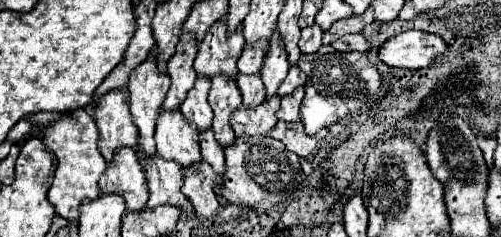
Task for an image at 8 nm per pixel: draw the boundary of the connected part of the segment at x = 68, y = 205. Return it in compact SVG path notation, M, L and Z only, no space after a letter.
M76 109L72 113L60 115L58 121L52 121L44 129L44 143L56 155L56 173L52 187L48 191L48 201L54 205L56 213L68 221L78 219L80 203L84 199L96 199L100 195L98 179L106 169L106 159L98 151L98 129L92 115L86 109Z

